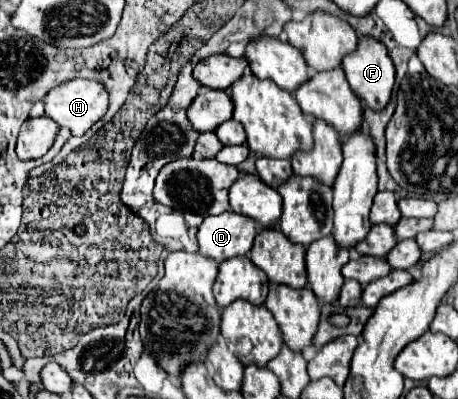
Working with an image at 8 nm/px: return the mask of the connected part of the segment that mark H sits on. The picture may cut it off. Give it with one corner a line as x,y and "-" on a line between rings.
75,78
75,80
67,80
67,82
59,84
57,88
51,88
47,92
47,96
43,98
43,102
45,102
45,114
53,122
57,122
61,128
67,128
73,136
83,136
107,112
109,94
107,94
105,86
95,80

